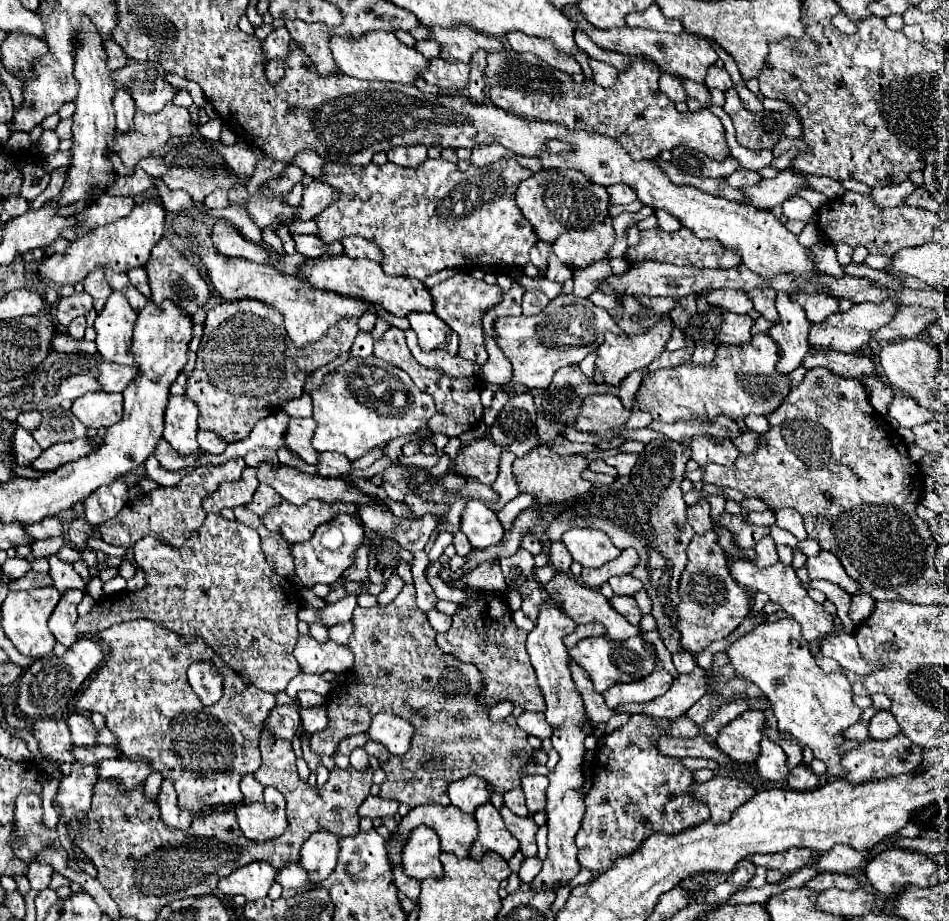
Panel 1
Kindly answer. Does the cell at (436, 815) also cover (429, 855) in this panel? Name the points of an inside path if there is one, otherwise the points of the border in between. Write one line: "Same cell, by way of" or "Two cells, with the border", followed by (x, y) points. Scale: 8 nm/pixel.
Two cells, with the border (401, 865), (402, 852), (412, 832), (421, 825), (432, 828), (436, 832), (440, 841), (441, 853)

